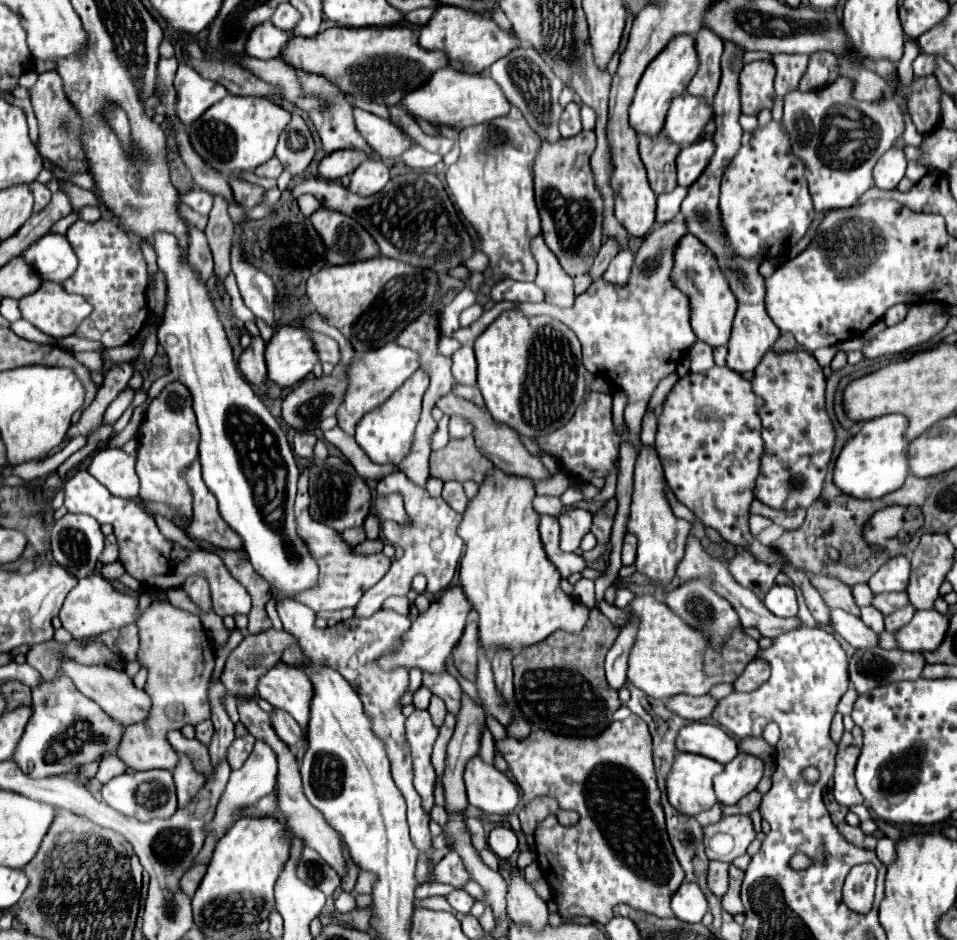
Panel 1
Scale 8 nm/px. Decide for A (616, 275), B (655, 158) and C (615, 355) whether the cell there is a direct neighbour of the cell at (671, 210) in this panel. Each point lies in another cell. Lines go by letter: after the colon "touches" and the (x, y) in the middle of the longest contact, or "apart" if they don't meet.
A: apart
B: touches (667, 192)
C: touches (667, 221)

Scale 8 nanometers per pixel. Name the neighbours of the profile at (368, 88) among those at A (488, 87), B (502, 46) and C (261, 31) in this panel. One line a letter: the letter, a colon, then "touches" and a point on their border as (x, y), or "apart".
A: touches (422, 84)
B: touches (432, 50)
C: touches (283, 46)

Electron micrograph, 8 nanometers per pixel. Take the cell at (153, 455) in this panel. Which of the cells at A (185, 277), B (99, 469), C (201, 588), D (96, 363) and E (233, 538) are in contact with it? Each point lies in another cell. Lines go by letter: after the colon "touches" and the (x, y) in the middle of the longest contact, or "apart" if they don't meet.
A: touches (192, 407)
B: touches (137, 476)
C: apart
D: apart
E: touches (189, 488)

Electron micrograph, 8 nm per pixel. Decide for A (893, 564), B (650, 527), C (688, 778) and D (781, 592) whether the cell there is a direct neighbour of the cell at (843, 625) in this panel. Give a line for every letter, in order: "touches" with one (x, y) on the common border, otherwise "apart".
A: apart
B: apart
C: apart
D: apart

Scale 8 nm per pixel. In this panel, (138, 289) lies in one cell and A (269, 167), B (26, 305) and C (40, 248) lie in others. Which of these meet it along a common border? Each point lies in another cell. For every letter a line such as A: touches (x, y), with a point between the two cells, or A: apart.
A: apart
B: touches (85, 300)
C: touches (75, 256)

